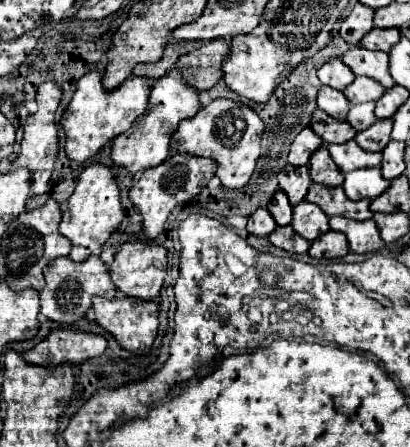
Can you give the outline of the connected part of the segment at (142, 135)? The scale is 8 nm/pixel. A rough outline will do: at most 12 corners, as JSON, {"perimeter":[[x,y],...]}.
{"perimeter":[[179,68],[159,78],[147,112],[113,138],[113,164],[159,166],[199,90]]}

